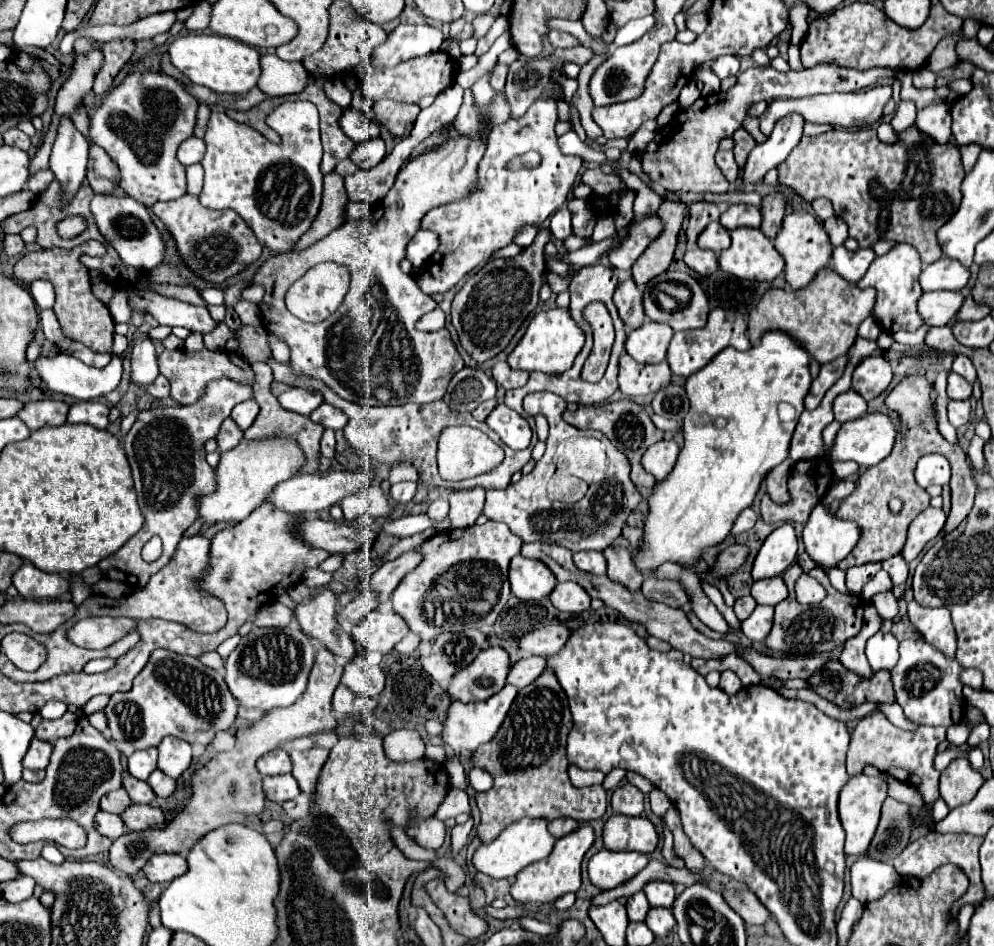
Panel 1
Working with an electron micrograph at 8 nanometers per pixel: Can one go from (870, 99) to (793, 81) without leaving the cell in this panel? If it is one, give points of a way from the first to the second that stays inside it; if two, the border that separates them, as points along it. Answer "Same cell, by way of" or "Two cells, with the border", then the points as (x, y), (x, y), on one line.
Two cells, with the border (769, 103), (778, 98), (798, 99), (818, 94), (859, 92), (861, 89), (875, 85), (877, 82), (888, 81)

